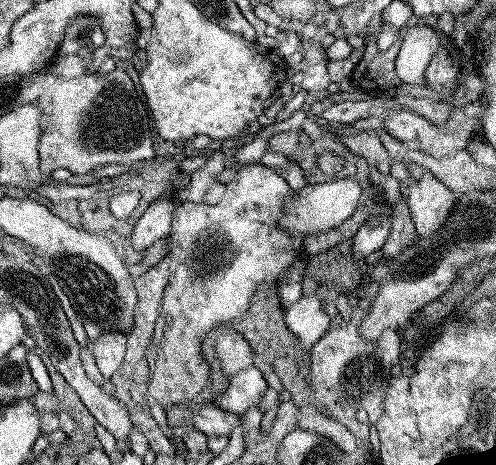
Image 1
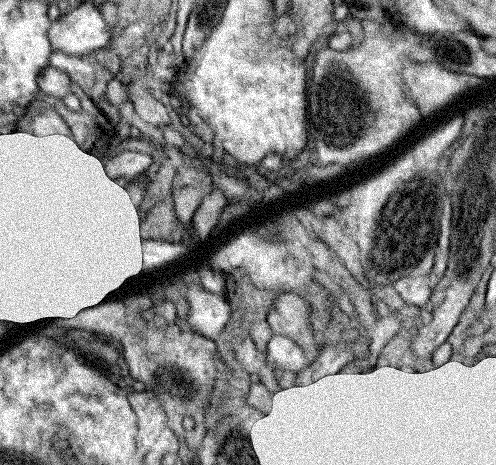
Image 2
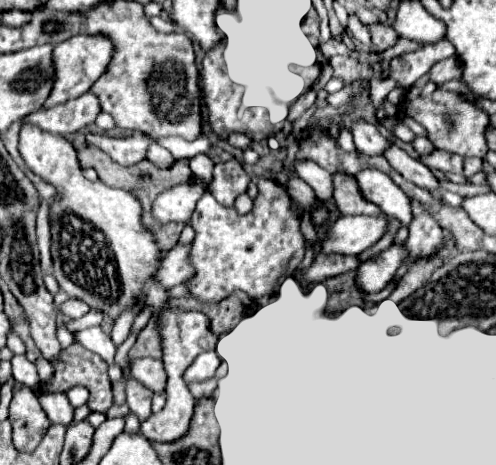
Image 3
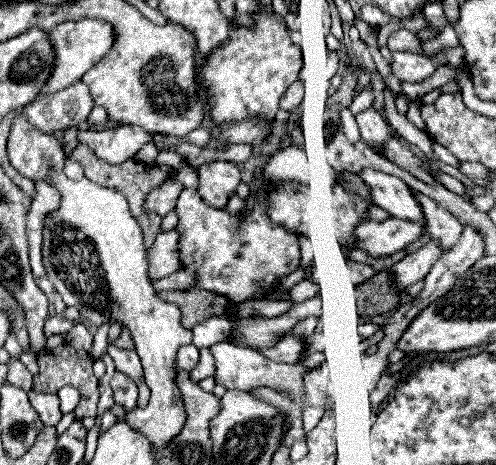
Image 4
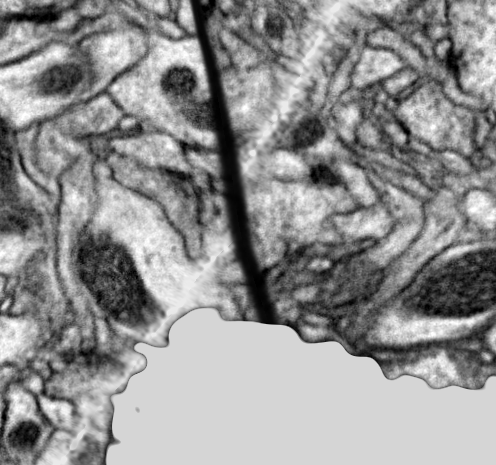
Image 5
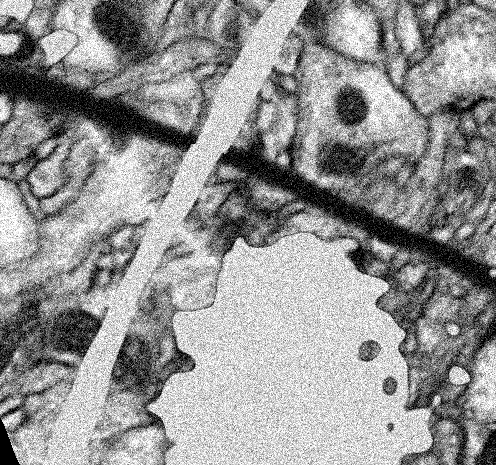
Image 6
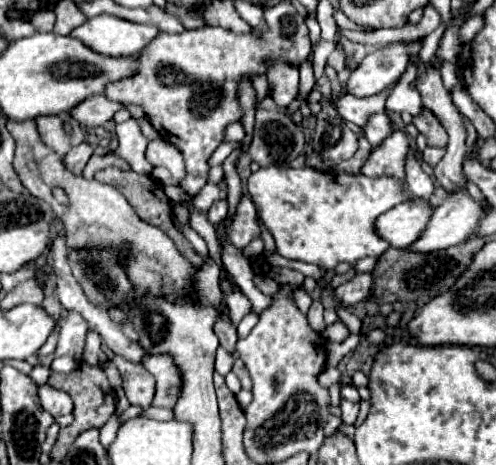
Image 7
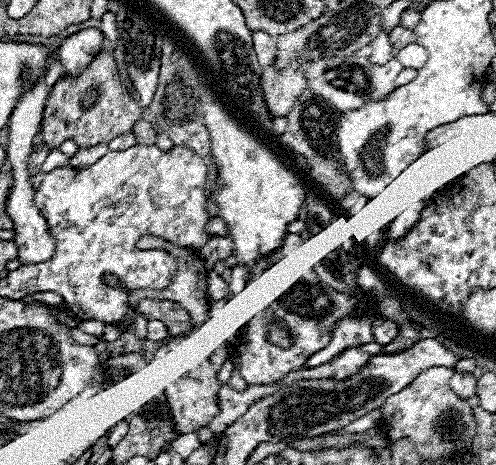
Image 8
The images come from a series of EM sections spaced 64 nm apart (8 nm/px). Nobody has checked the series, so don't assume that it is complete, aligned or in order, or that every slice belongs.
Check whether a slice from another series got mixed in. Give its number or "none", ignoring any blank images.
8

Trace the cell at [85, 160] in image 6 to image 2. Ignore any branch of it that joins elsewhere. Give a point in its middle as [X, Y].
[326, 365]

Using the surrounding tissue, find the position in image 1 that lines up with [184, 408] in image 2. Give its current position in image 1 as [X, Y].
[361, 401]

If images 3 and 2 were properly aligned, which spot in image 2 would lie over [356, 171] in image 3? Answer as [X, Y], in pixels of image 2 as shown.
[149, 191]

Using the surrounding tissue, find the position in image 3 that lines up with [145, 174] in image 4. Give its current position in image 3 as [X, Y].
[160, 178]

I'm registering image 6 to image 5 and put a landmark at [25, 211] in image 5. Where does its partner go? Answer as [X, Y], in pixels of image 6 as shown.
[134, 29]

